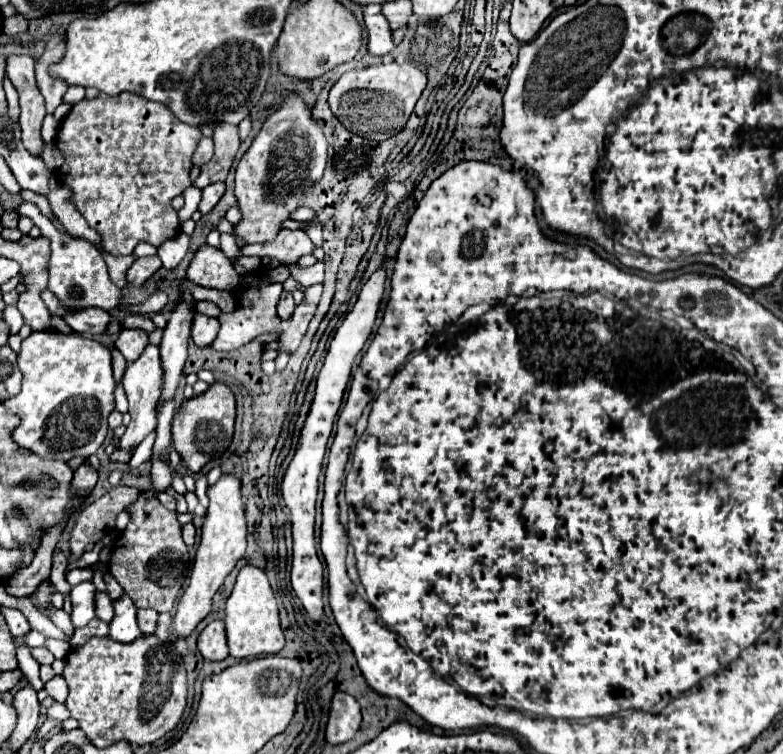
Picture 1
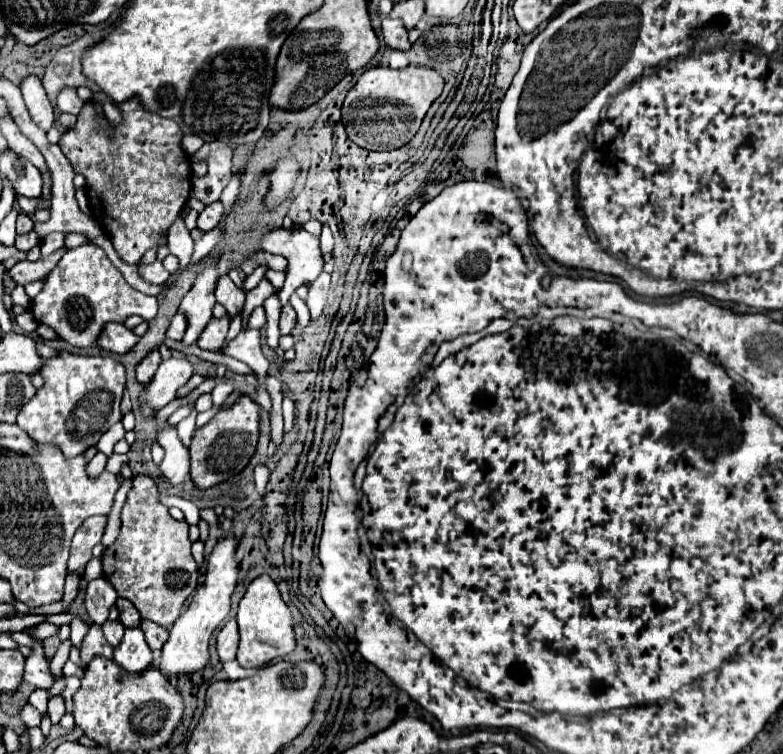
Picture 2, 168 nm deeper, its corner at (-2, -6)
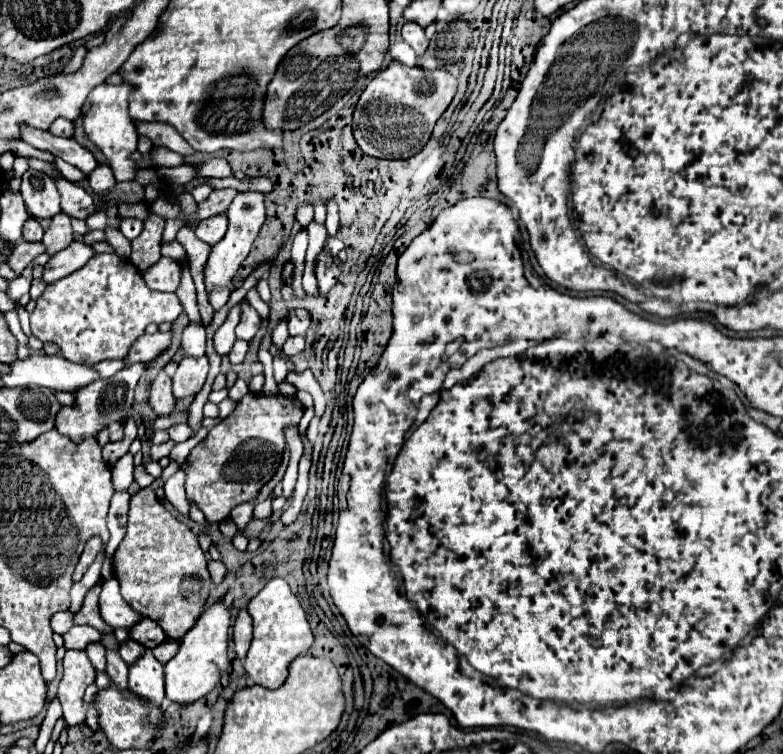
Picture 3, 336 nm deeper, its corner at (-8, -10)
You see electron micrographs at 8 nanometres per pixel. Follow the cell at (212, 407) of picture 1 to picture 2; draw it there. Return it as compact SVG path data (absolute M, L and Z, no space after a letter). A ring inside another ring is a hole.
M239 396L231 408L221 408L205 426L197 428L189 454L191 454L191 480L197 488L207 490L233 474L241 472L251 454L255 452L259 436L259 406L249 396Z

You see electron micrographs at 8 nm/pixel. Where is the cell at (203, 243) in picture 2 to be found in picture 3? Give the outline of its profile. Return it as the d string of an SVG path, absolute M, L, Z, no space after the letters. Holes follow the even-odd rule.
M189 324L183 332L183 350L189 356L205 355L205 328L197 324Z

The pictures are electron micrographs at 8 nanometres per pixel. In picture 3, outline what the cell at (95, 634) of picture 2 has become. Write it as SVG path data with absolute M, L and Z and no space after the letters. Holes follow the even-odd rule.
M107 650L107 670L109 670L109 676L113 680L113 684L117 684L117 688L121 690L127 690L127 672L129 672L129 666L121 660L121 656L117 656L117 652L111 652Z

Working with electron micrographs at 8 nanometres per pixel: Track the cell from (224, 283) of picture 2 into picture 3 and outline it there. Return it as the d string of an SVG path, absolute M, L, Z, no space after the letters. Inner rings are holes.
M245 302L243 304L243 316L241 316L241 322L237 326L237 338L251 342L259 330L259 326L261 326L259 314L255 312L255 308L249 302Z

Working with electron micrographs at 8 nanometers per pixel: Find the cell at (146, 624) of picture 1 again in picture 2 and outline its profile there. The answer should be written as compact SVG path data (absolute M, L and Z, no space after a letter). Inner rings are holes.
M141 620L141 630L145 632L145 640L151 650L161 650L163 642L169 638L169 630L159 628L157 624L151 624L151 620Z

